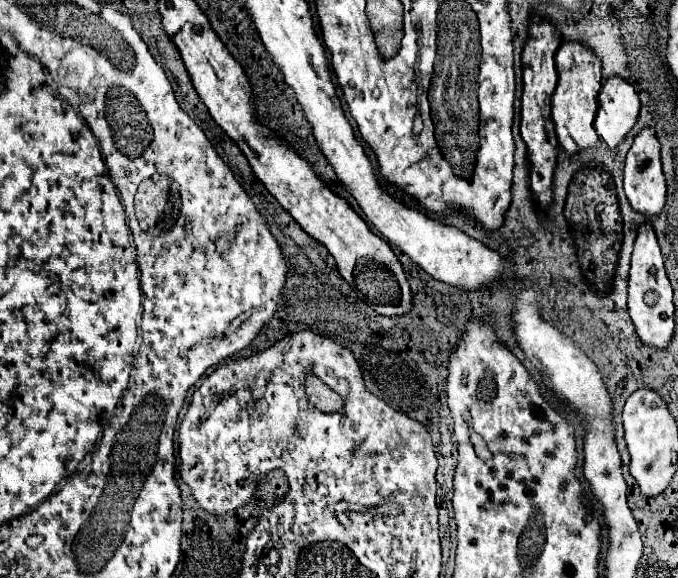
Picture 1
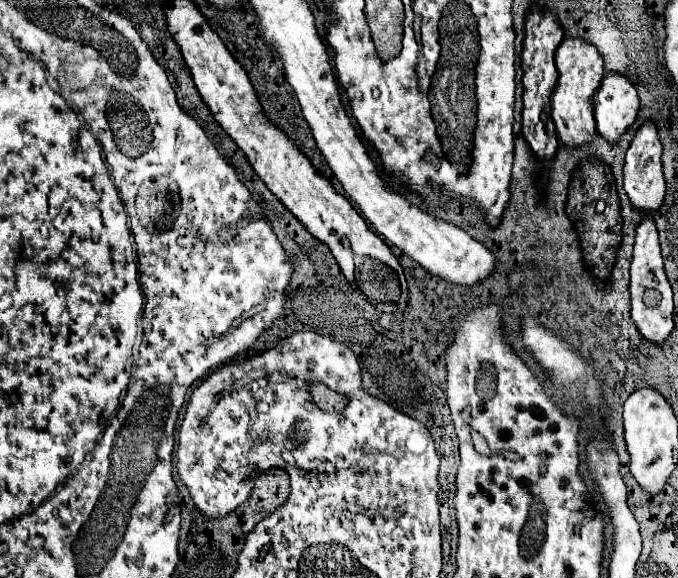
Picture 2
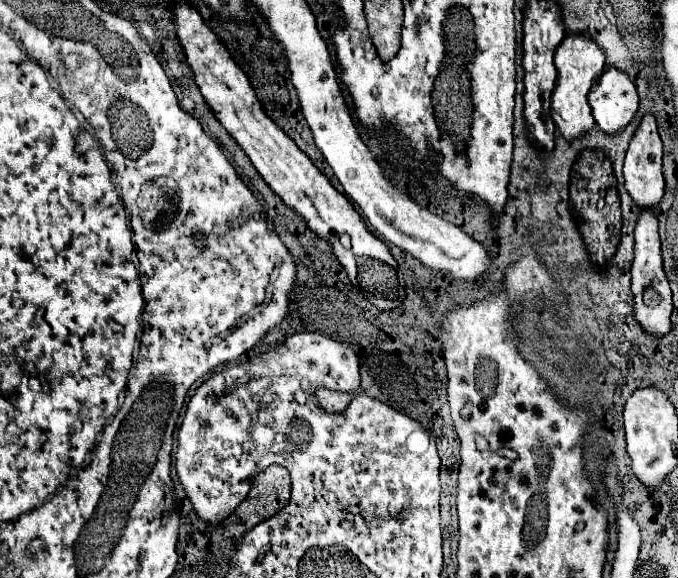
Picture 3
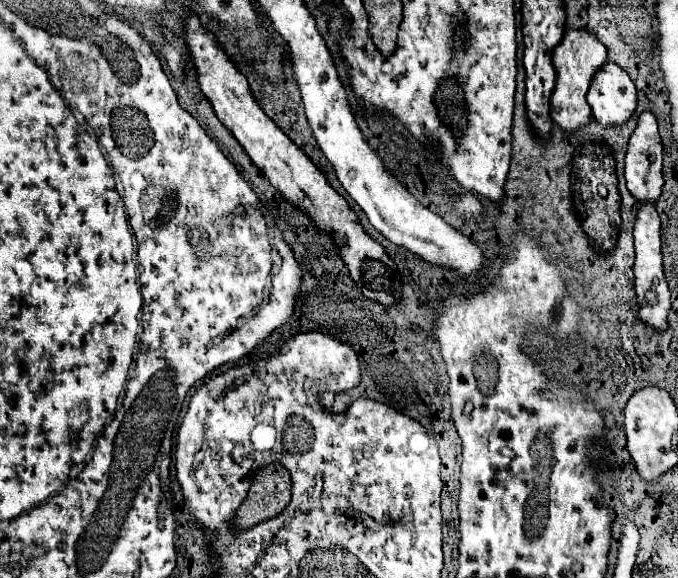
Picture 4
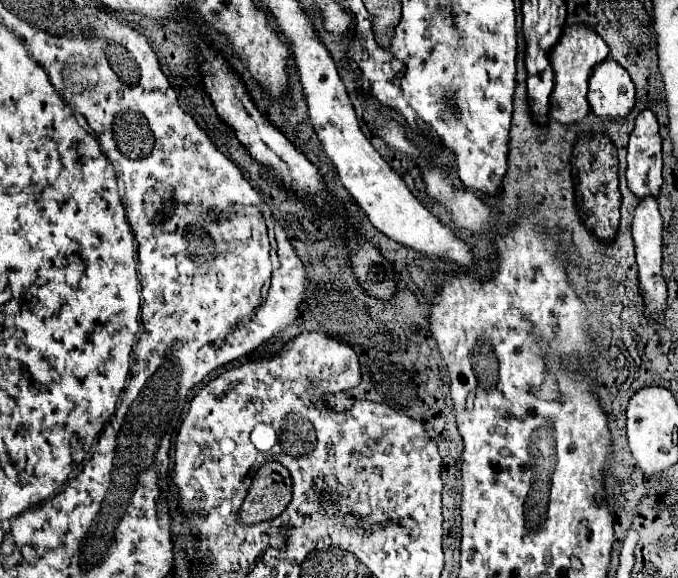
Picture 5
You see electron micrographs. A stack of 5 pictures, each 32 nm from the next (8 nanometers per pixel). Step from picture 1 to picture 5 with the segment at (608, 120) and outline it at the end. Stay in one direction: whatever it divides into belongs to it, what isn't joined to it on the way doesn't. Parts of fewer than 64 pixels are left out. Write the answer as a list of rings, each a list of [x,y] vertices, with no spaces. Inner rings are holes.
[[[604,60],[590,76],[588,104],[604,120],[626,118],[636,104],[636,88],[630,74],[614,60]]]

